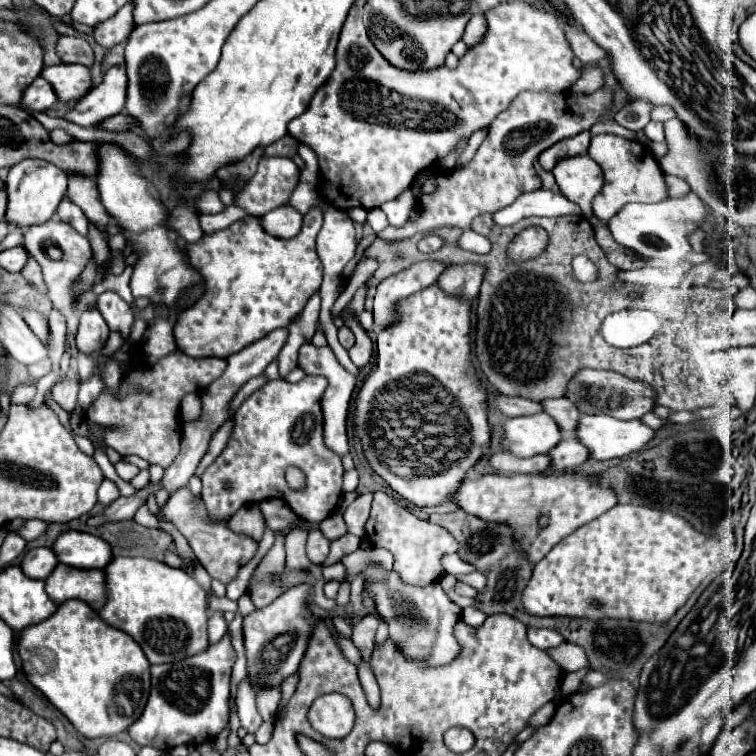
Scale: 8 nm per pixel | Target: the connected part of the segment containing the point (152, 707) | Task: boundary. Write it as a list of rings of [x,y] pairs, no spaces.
[[[229,633],[199,655],[169,663],[151,665],[151,695],[143,715],[127,729],[135,743],[169,751],[175,745],[201,745],[211,741],[227,723],[227,701],[235,651]]]

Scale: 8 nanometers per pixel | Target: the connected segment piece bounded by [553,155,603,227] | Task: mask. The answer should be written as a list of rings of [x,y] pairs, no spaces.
[[[589,155],[565,157],[555,165],[553,175],[561,193],[581,207],[583,217],[593,227],[603,227],[603,221],[593,213],[591,207],[593,197],[603,187],[603,173],[599,165]]]

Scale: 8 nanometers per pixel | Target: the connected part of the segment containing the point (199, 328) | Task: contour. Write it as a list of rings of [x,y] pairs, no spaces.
[[[311,209],[303,217],[301,233],[291,239],[249,233],[245,247],[245,231],[239,231],[239,221],[235,221],[227,229],[211,235],[205,233],[199,243],[189,243],[187,257],[189,263],[199,269],[205,293],[193,307],[179,313],[173,327],[177,349],[189,357],[225,359],[259,341],[269,331],[287,327],[321,285],[323,267],[315,251],[321,225],[321,209]]]

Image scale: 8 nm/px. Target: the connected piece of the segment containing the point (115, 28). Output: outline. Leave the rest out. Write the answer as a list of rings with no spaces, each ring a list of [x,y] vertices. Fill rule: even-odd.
[[[131,1],[131,3],[127,3],[123,9],[119,9],[115,17],[99,23],[99,25],[95,27],[93,37],[95,37],[95,41],[97,41],[101,47],[111,49],[111,47],[115,47],[117,43],[125,41],[125,39],[131,35],[133,27],[135,27],[135,23],[133,23],[133,1]]]

